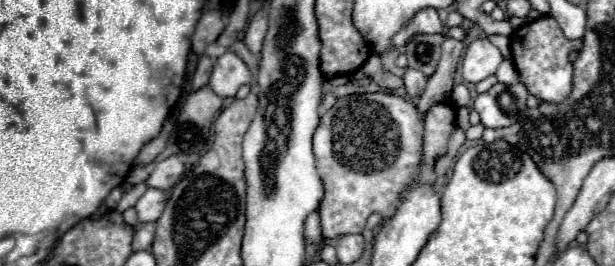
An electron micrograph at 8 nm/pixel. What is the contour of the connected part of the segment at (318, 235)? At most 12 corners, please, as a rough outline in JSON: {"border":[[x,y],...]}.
{"border":[[312,212],[304,222],[306,244],[324,240],[320,232],[318,212]]}

